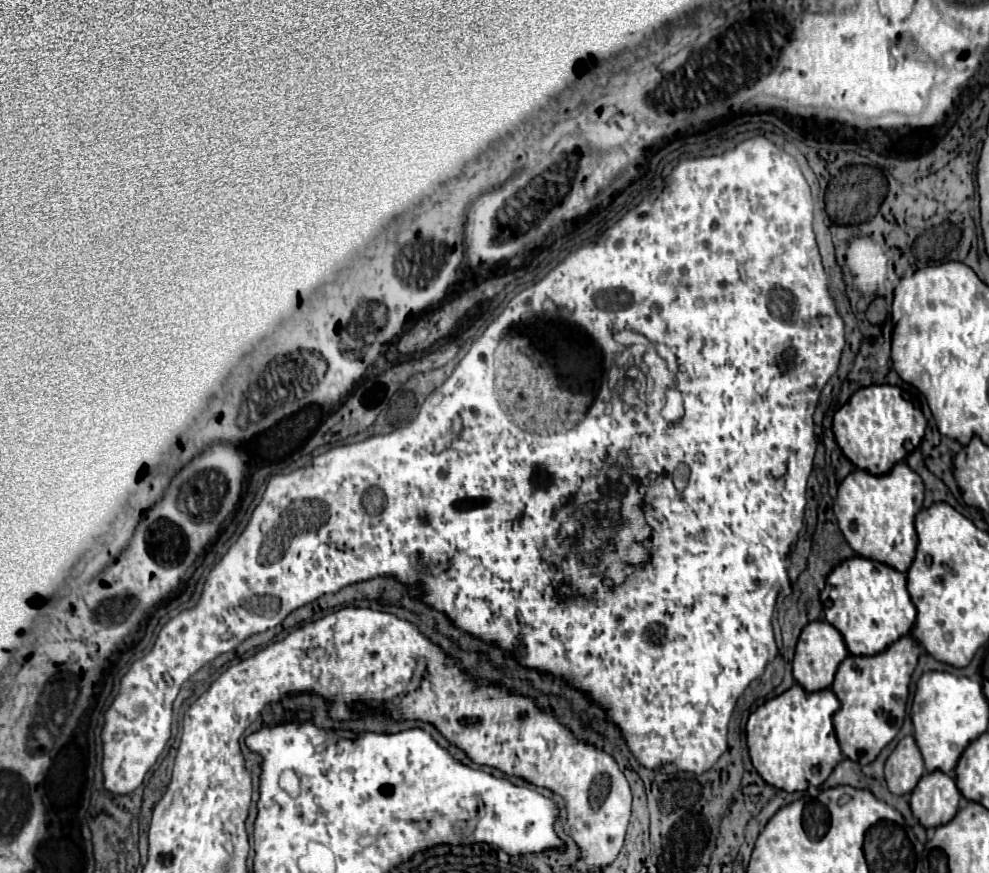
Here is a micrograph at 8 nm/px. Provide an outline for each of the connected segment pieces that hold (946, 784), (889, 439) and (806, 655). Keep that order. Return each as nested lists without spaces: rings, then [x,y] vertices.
[[[942,771],[926,773],[910,797],[910,807],[914,817],[922,827],[940,827],[948,823],[958,811],[960,791],[952,777]]]
[[[870,385],[858,389],[846,405],[842,405],[834,419],[832,431],[842,453],[858,467],[872,475],[888,473],[896,463],[906,459],[922,441],[926,419],[916,403],[904,397],[900,387]]]
[[[812,621],[808,623],[798,639],[796,655],[794,655],[794,679],[798,685],[802,685],[806,691],[822,691],[828,689],[834,681],[834,673],[840,665],[840,661],[848,655],[848,649],[844,645],[842,635],[828,623],[828,621]]]

